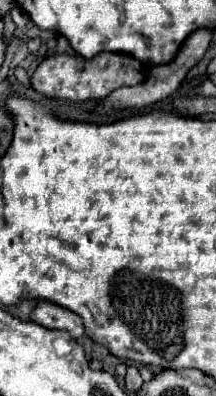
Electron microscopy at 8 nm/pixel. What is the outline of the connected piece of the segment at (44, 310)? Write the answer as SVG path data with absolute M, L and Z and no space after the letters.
M51 302L37 304L35 312L31 314L31 320L45 326L45 328L51 328L51 330L65 330L75 340L79 340L85 334L83 322L79 316L75 316L71 310L65 310L57 304L51 304Z

